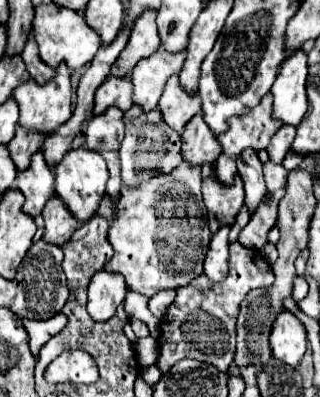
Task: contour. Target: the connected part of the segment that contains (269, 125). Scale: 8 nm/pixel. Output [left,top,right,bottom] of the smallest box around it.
[215,93,281,185]

